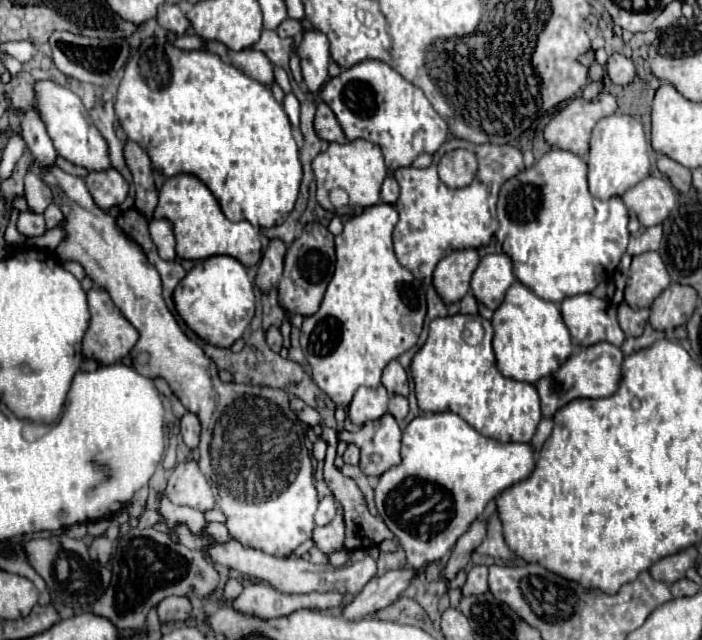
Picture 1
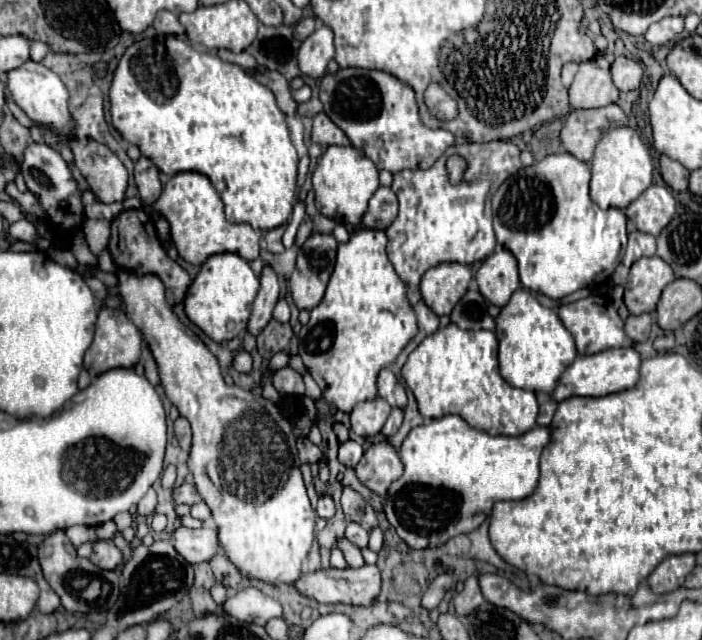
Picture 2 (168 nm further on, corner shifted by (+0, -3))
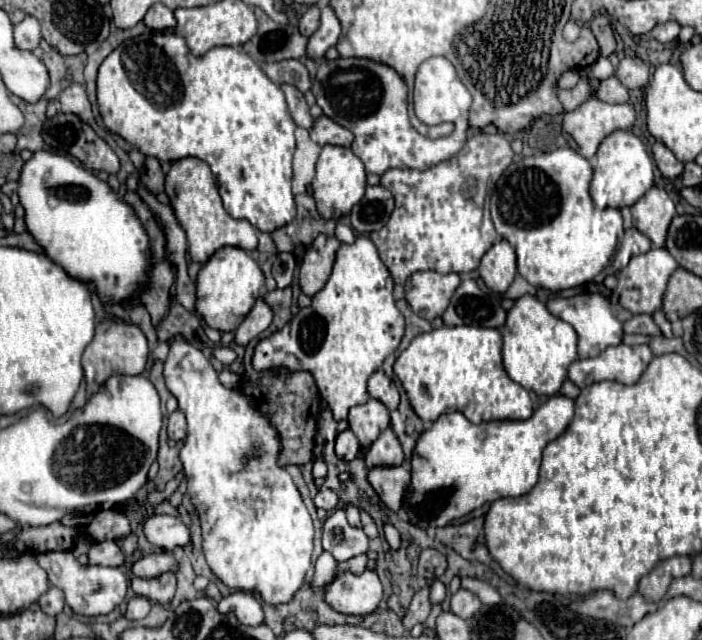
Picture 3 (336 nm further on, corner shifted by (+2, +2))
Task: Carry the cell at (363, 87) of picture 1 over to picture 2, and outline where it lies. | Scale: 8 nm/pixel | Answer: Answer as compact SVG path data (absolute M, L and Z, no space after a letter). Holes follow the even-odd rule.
M339 69L333 75L327 73L319 83L319 99L331 121L347 133L351 145L363 149L379 171L389 169L397 173L403 169L427 169L455 141L453 133L447 129L425 127L419 119L415 91L385 71Z

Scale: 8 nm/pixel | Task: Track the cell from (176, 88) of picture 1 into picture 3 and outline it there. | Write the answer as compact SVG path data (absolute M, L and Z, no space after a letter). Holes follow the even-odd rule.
M151 32L129 38L99 66L97 104L103 124L125 138L141 154L155 156L163 162L187 156L207 162L217 178L225 210L233 218L245 218L261 232L269 234L287 226L295 218L291 162L295 152L293 132L297 126L287 110L281 88L267 78L247 52L221 46L209 50L205 56L193 56L185 40L175 32Z

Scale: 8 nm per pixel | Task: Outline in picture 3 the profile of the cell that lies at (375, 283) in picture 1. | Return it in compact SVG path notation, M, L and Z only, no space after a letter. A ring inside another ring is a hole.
M357 238L353 244L341 244L337 250L337 260L327 284L313 296L311 306L301 308L291 322L287 322L281 330L263 338L253 352L253 368L255 370L277 370L285 368L289 372L307 370L313 374L321 398L329 404L333 418L347 420L347 412L351 406L365 404L369 400L367 394L367 378L381 368L383 360L399 346L405 330L403 314L395 306L393 298L393 280L385 264L377 254L375 244L369 238Z

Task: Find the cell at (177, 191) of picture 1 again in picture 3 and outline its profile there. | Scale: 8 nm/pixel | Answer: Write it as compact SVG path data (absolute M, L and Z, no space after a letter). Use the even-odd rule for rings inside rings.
M181 158L171 164L171 170L165 180L165 192L171 198L173 212L187 234L189 252L195 262L205 264L213 252L223 246L237 246L243 250L257 248L257 228L253 228L247 220L235 220L223 208L221 196L217 192L217 182L211 174L211 168L199 158Z

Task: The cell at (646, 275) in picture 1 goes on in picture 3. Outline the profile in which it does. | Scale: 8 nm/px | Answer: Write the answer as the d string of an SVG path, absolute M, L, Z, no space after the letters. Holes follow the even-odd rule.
M651 248L647 254L633 256L627 266L627 282L629 284L627 284L627 288L621 290L619 304L623 308L631 310L633 314L653 314L655 310L661 308L667 280L677 268L679 268L677 260L673 260L673 256L669 256L669 252L665 248Z

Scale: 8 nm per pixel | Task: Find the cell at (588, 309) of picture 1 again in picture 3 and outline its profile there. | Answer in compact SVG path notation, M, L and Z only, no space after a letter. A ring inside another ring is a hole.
M579 294L573 298L555 298L547 300L547 308L553 316L569 322L579 336L579 358L591 358L601 354L605 348L615 346L621 342L623 324L613 316L611 304L601 294Z

